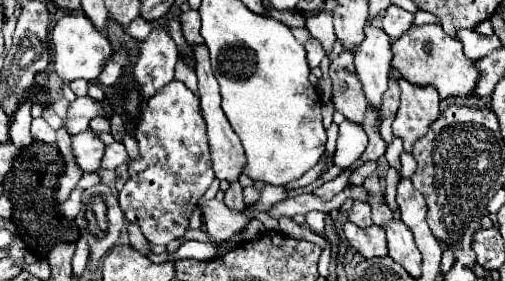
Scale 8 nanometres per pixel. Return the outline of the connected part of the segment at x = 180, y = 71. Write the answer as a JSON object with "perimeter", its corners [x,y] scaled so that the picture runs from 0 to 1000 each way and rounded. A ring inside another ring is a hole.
{"perimeter":[[[352,203],[349,235],[347,235],[347,270],[349,285],[356,285],[376,313],[392,345],[392,281],[386,253],[372,242],[372,235],[364,224],[358,203]]]}

